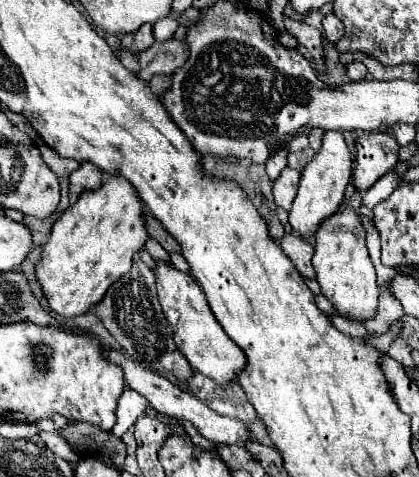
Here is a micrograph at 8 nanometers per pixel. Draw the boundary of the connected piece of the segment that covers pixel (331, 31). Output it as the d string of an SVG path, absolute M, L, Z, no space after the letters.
M330 13L322 19L322 27L324 27L326 41L332 45L336 45L344 35L344 25L342 25L342 21L338 21L338 17L334 13Z

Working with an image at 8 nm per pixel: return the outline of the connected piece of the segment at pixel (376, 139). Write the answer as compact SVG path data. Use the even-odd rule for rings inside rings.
M362 133L356 143L352 183L356 191L368 191L398 163L398 143L388 133Z

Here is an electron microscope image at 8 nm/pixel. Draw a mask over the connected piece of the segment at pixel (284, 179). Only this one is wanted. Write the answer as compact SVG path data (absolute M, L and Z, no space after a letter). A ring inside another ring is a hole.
M286 167L280 173L280 177L274 181L274 201L278 207L284 207L286 211L290 211L298 191L298 181L300 181L300 173L296 169Z

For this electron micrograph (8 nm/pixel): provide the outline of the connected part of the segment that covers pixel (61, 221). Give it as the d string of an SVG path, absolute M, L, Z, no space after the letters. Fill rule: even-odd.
M106 177L102 185L94 191L86 191L78 201L66 209L54 223L52 235L42 249L42 259L36 265L36 277L42 285L42 291L50 303L50 309L64 317L74 317L86 313L92 305L100 303L106 289L118 281L122 275L130 273L132 257L144 249L150 239L146 231L146 205L138 197L136 189L124 177Z

